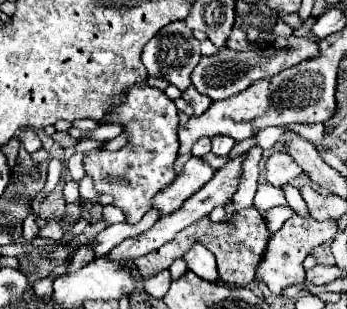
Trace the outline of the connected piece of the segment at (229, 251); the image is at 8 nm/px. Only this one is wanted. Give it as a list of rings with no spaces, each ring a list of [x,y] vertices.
[[[246,208],[246,210],[238,210],[236,216],[232,216],[228,222],[212,222],[210,218],[204,218],[188,228],[184,228],[184,232],[180,232],[174,240],[170,240],[164,248],[140,258],[138,268],[140,274],[150,278],[156,272],[170,268],[170,264],[176,258],[182,258],[188,248],[192,248],[194,242],[204,244],[218,262],[218,276],[224,284],[232,284],[232,286],[248,286],[256,276],[256,268],[264,256],[266,250],[266,240],[268,240],[268,232],[266,232],[266,222],[262,218],[262,214],[256,208]]]

